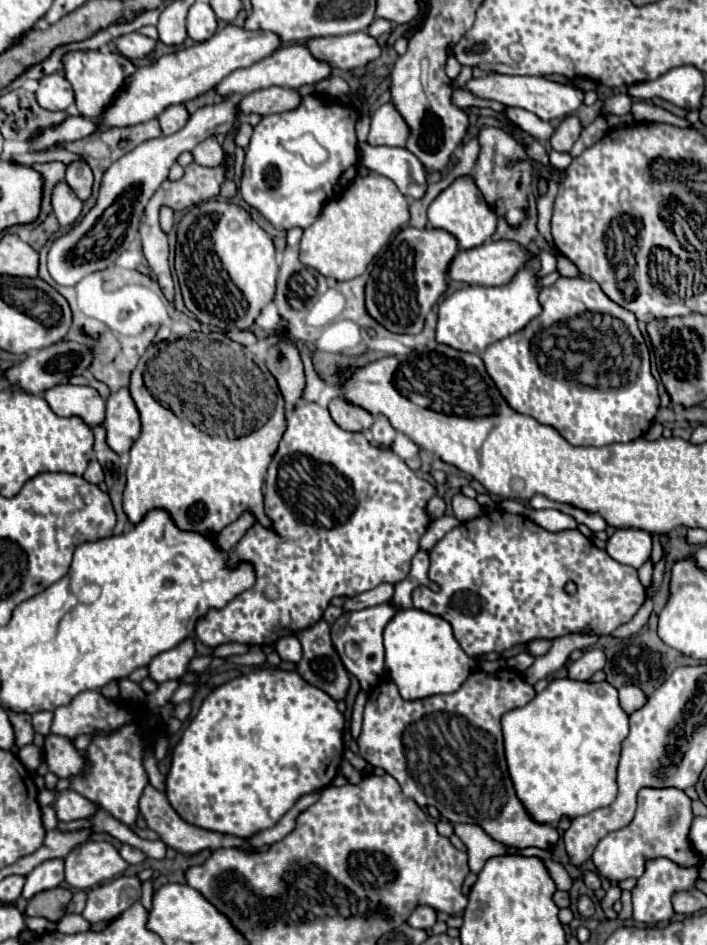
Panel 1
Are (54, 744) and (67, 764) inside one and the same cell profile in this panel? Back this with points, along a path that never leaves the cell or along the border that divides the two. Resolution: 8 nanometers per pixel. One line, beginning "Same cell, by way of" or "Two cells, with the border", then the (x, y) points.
Same cell, by way of (67, 750)

